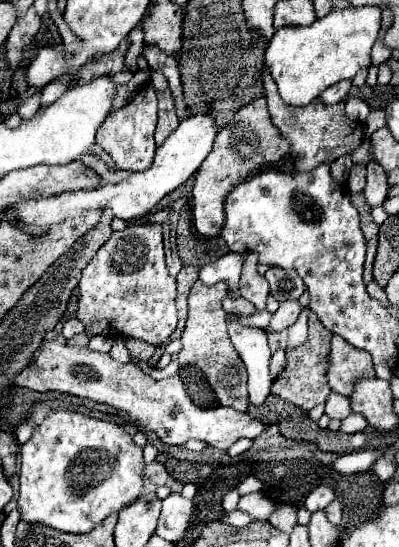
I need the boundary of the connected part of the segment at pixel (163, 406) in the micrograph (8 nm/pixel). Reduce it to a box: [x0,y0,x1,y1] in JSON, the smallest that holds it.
[16,341,266,451]

